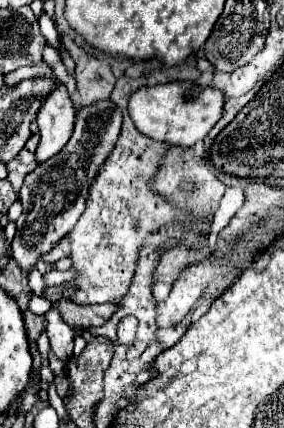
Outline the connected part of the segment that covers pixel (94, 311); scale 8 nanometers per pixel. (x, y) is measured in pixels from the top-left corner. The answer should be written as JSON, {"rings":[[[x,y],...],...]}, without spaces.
{"rings":[[[48,287],[46,289],[46,299],[58,307],[60,315],[66,319],[70,327],[100,327],[104,325],[112,313],[118,309],[114,303],[104,303],[104,305],[86,305],[80,307],[66,299],[62,295],[62,287]]]}

